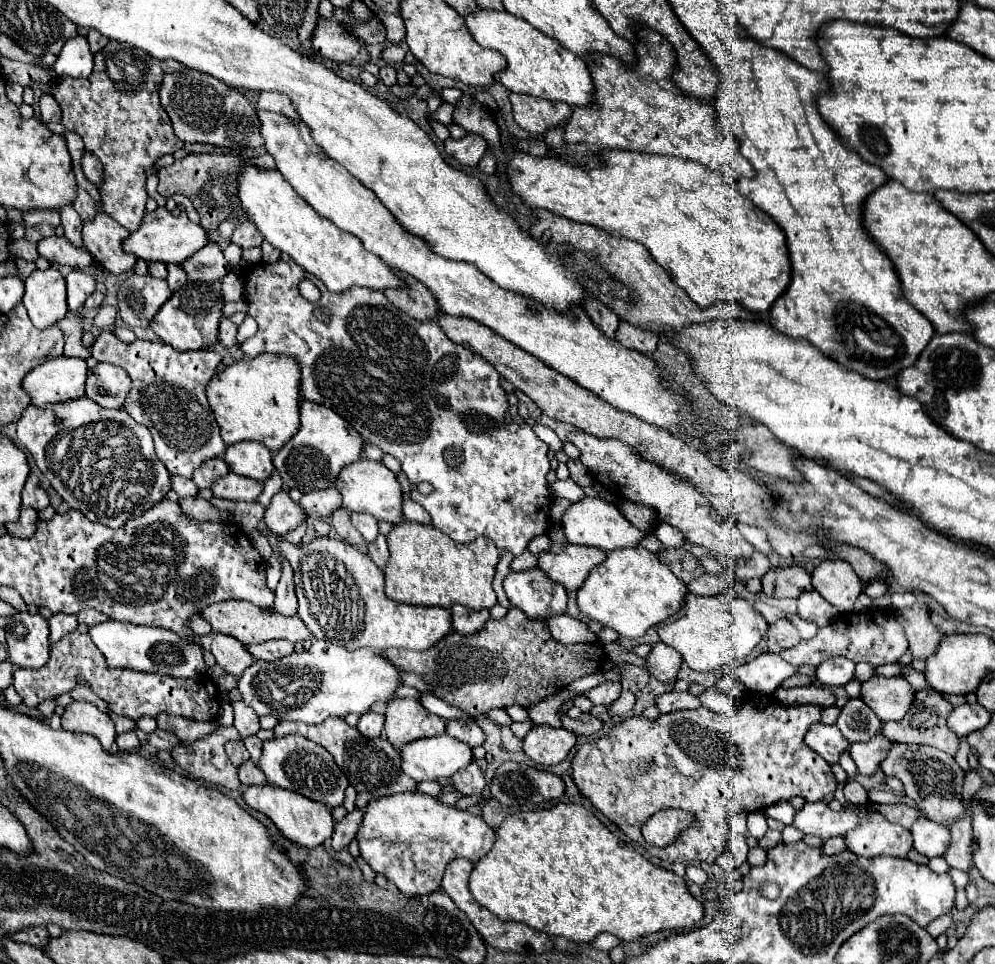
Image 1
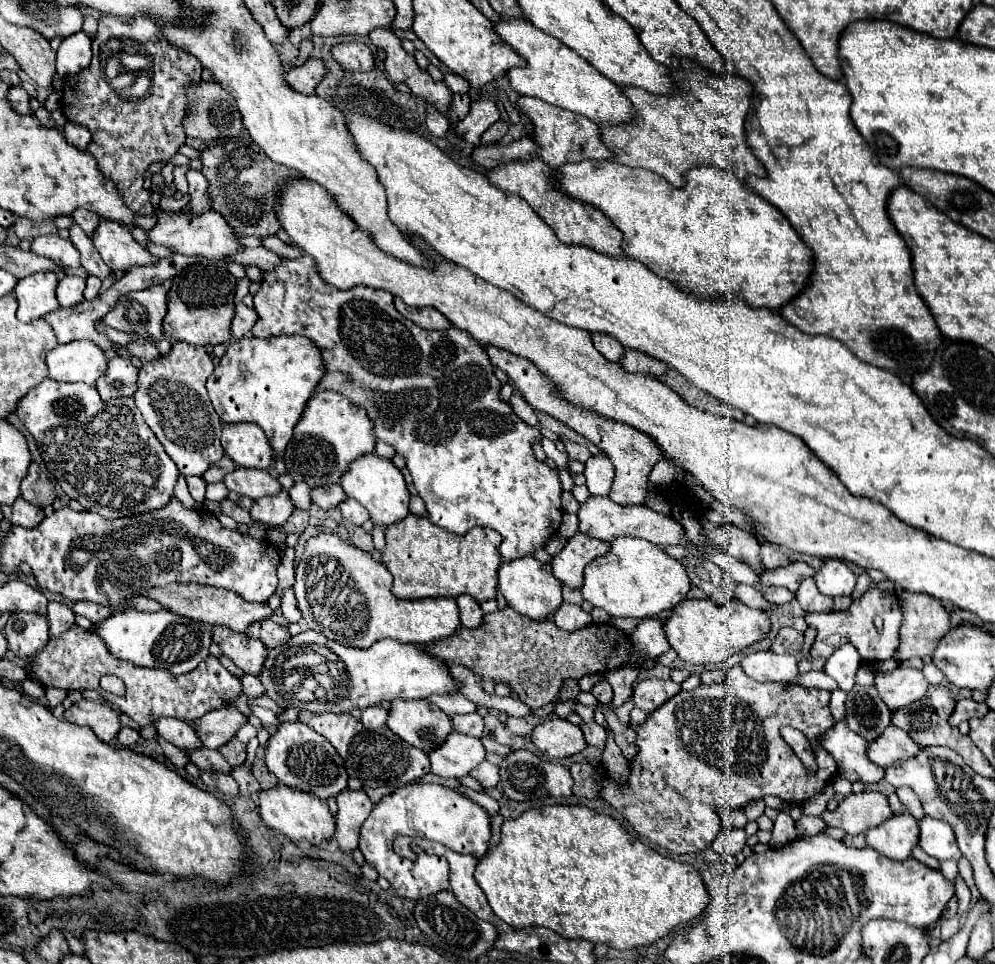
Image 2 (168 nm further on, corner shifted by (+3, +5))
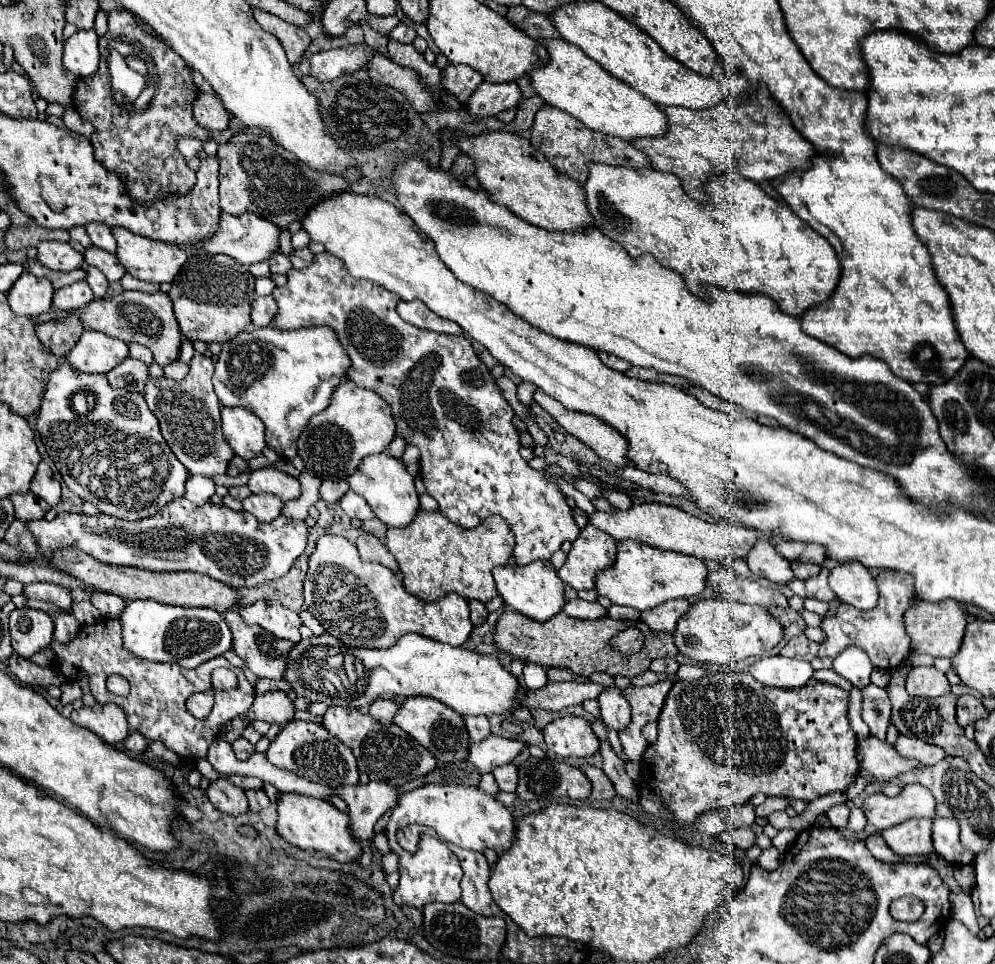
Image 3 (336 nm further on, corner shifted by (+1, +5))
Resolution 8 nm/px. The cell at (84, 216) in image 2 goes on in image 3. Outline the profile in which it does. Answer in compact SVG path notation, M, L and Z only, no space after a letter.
M88 224L86 232L94 246L98 246L110 254L116 254L116 240L114 240L110 228L106 228L104 224Z

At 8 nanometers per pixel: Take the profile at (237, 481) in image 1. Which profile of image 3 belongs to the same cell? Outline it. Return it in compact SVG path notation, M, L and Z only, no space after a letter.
M262 468L250 472L248 488L254 494L276 494L284 502L296 500L300 496L300 480L276 468Z

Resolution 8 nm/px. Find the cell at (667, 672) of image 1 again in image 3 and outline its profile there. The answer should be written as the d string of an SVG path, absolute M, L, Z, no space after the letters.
M678 598L668 600L664 604L658 604L654 608L648 608L642 612L642 620L654 630L654 632L674 632L678 618L690 608L690 600Z

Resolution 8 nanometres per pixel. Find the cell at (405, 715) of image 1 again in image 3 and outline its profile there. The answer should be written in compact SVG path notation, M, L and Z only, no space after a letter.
M412 696L400 706L394 722L414 740L418 740L418 744L428 748L438 762L456 762L456 760L466 760L468 756L470 736L464 718L452 708L446 708L446 704L442 704L440 700L430 700L428 696Z

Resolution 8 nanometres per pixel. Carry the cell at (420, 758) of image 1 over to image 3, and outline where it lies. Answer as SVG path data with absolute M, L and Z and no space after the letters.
M490 736L482 744L470 744L468 762L474 764L482 774L486 774L498 766L510 764L524 748L526 744L520 740Z

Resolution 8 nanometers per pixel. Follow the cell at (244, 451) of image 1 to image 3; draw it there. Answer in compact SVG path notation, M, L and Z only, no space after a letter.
M222 406L222 428L224 438L236 456L250 460L262 454L262 448L266 446L264 424L250 410Z

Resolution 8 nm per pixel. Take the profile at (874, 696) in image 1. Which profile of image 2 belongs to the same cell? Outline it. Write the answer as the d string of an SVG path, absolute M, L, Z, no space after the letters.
M898 666L892 672L878 672L874 678L874 688L890 710L900 710L912 702L918 702L926 694L928 682L922 670Z

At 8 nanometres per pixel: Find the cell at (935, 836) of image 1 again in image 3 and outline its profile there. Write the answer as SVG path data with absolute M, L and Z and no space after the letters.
M938 818L934 820L934 850L950 864L972 864L974 854L966 850L960 842L960 826L954 818Z

